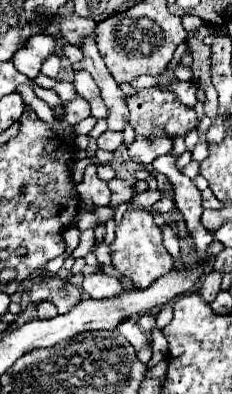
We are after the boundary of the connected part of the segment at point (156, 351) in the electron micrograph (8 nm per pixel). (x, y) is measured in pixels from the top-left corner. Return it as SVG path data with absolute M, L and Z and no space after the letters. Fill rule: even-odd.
M158 329L152 330L152 358L147 364L147 368L152 368L165 358L166 352L168 352L168 342L164 337L162 331Z

